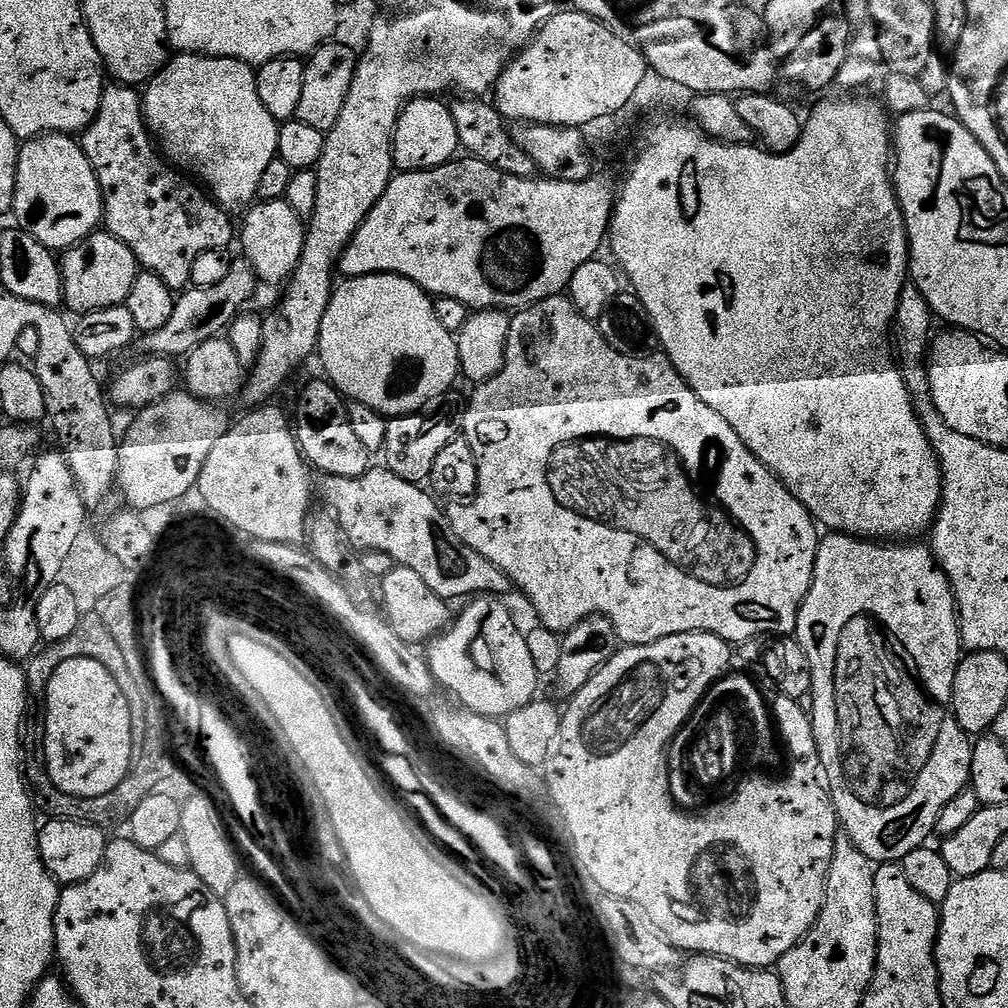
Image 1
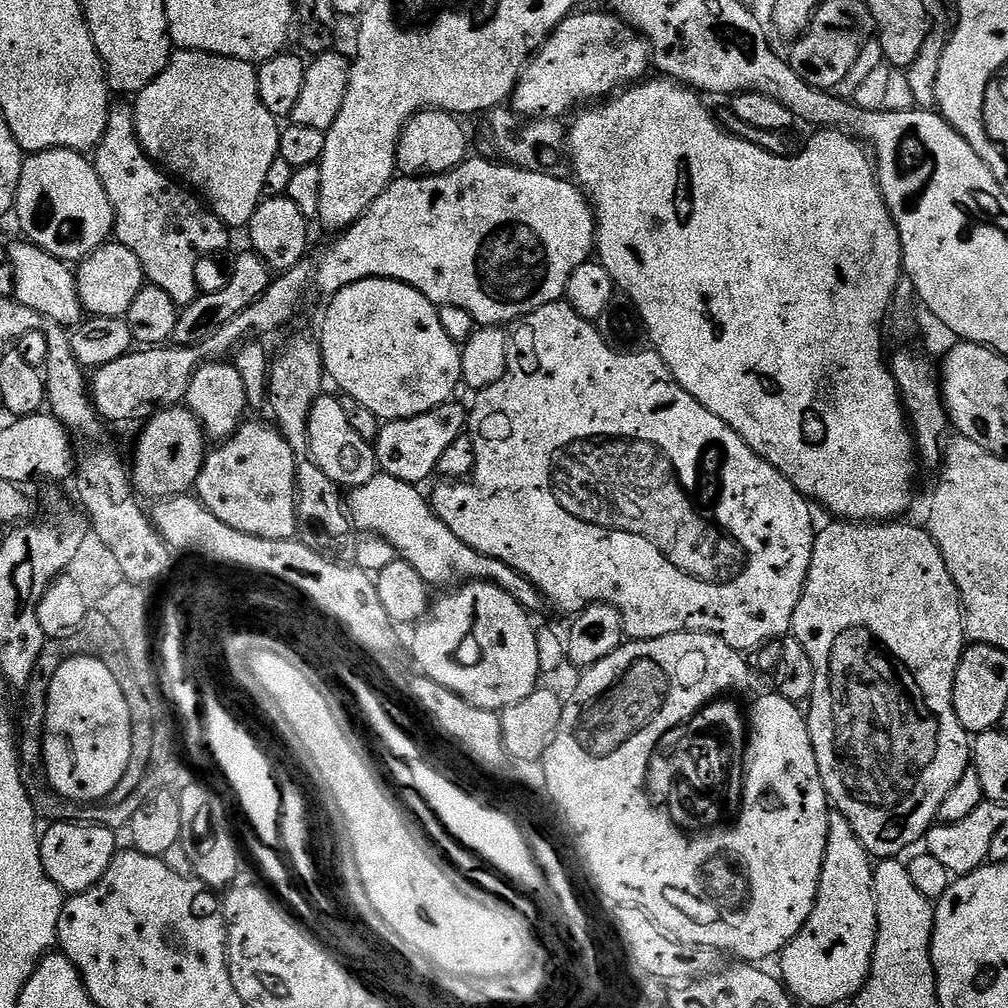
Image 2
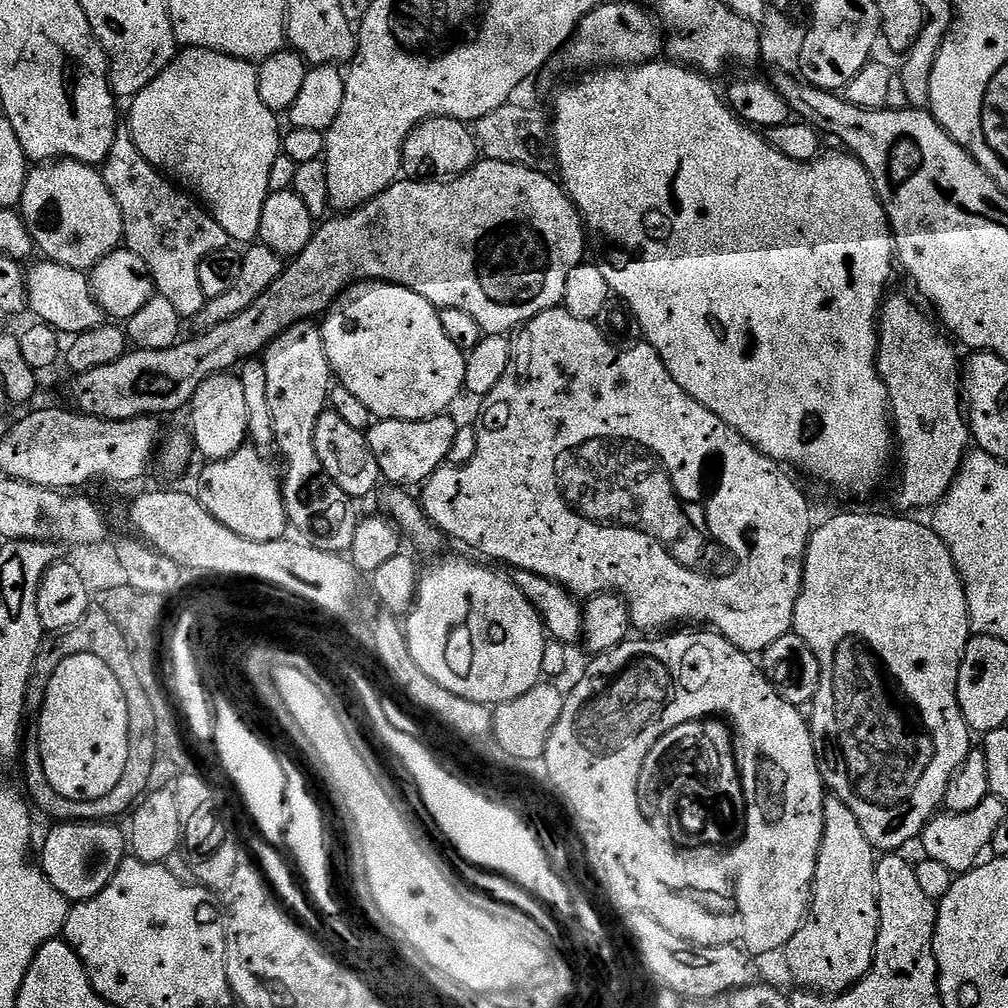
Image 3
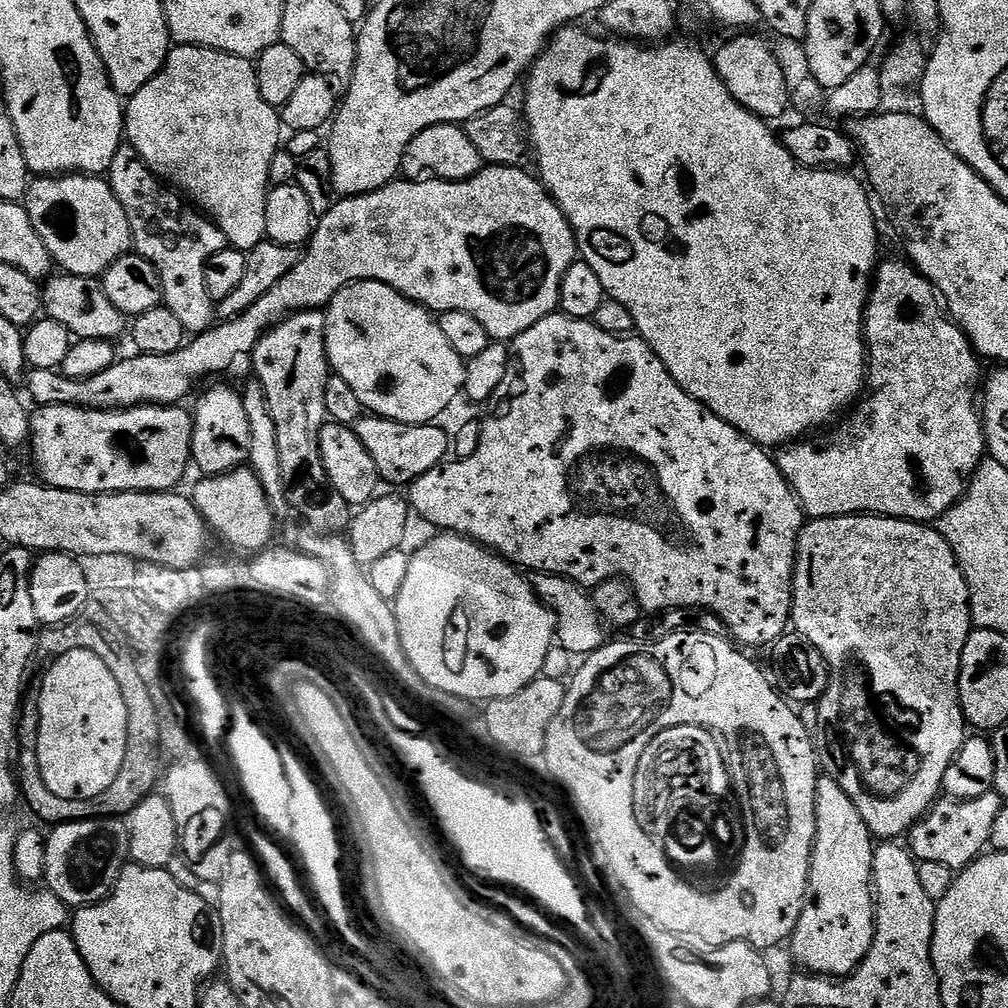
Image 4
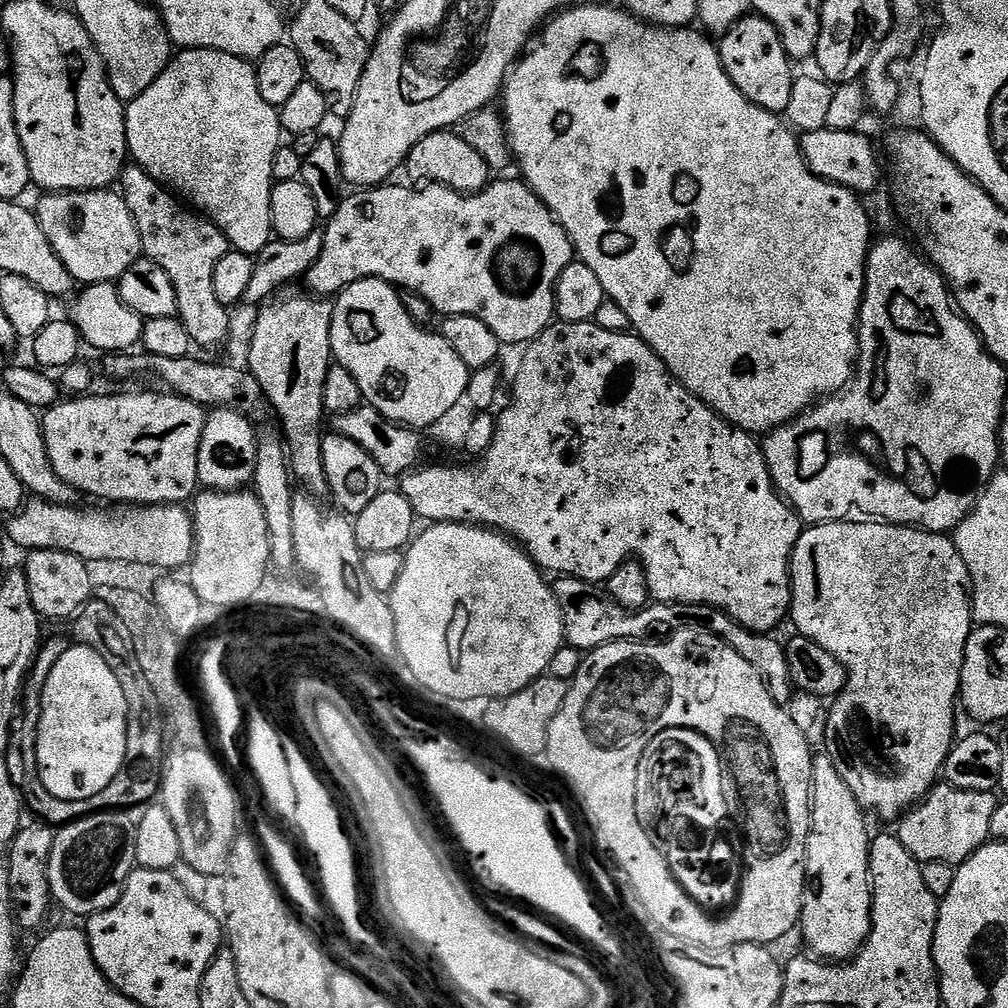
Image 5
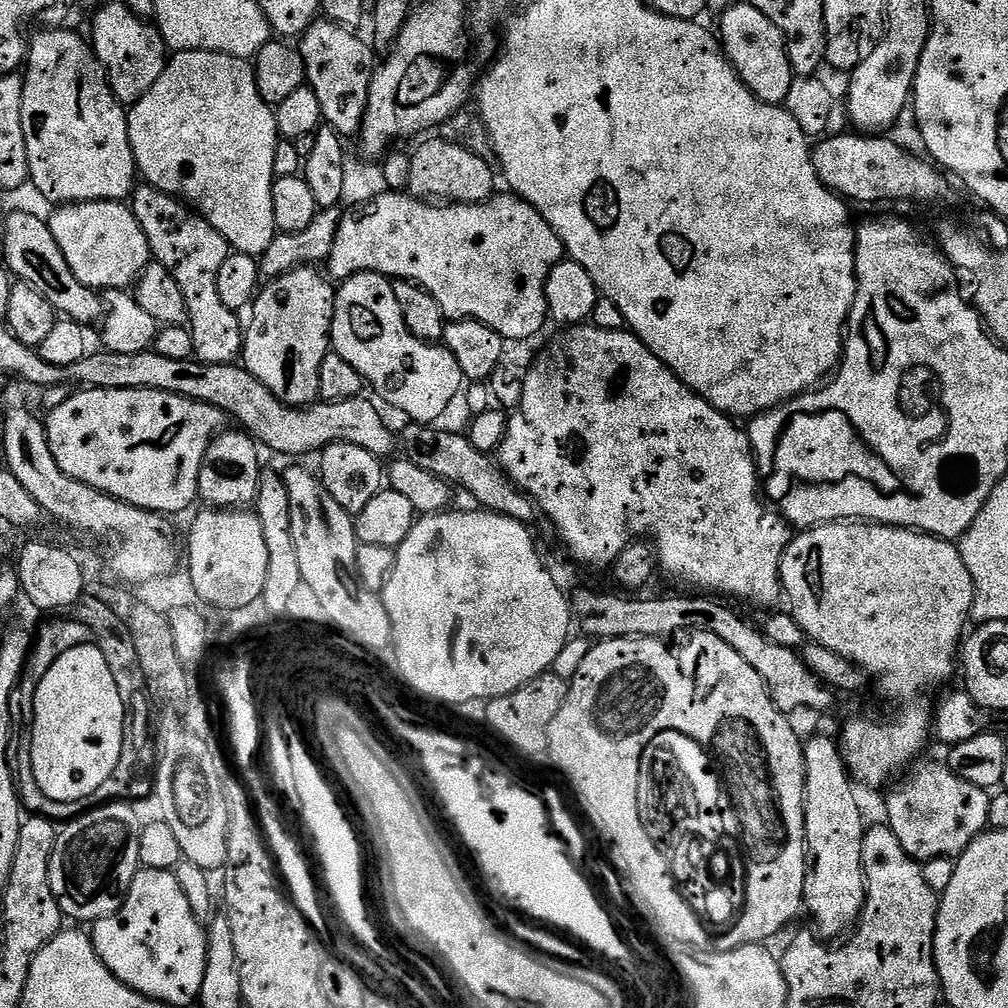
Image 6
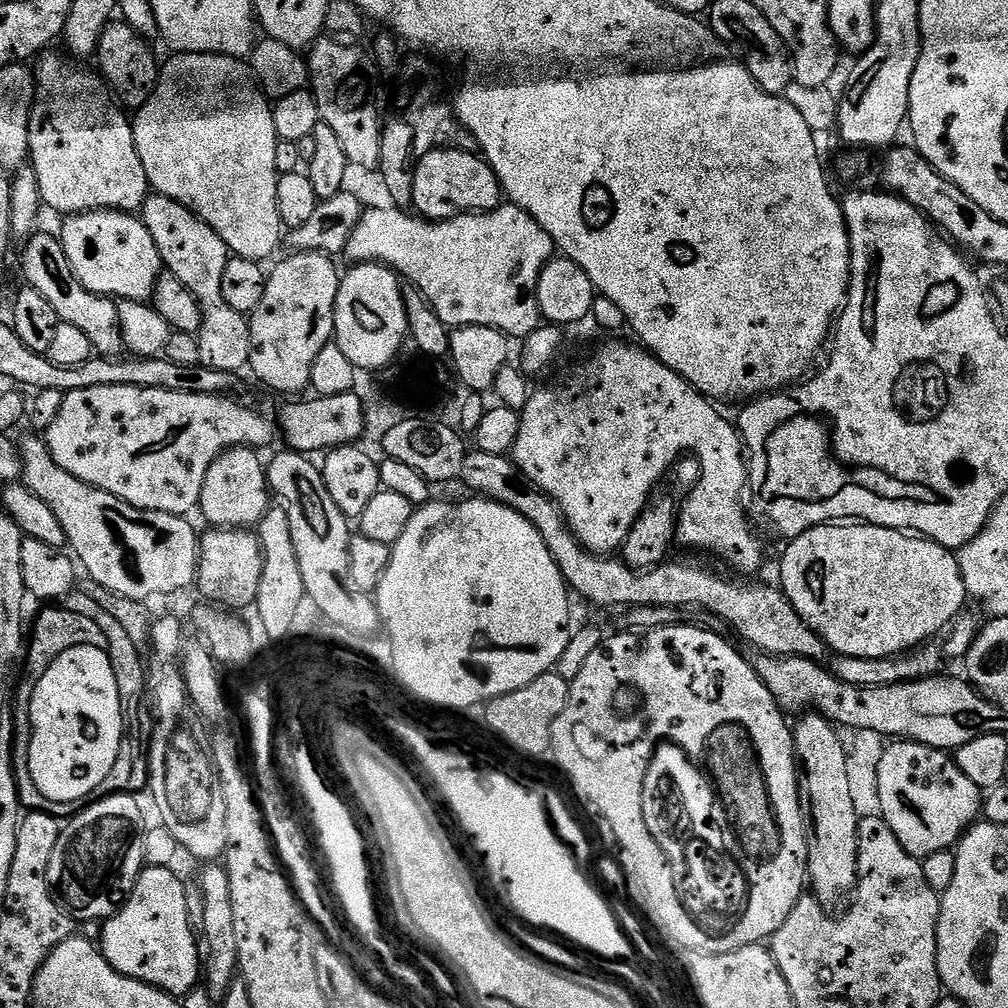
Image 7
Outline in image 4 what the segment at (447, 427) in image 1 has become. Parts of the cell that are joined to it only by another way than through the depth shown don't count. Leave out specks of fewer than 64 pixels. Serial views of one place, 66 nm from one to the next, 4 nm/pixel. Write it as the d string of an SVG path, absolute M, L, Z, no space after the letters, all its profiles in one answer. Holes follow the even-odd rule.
M366 414L355 424L356 433L366 446L374 466L380 472L381 481L387 484L404 484L411 486L422 474L434 470L445 463L447 452L450 452L450 436L440 429L439 423L403 424L393 420L384 420L381 416Z

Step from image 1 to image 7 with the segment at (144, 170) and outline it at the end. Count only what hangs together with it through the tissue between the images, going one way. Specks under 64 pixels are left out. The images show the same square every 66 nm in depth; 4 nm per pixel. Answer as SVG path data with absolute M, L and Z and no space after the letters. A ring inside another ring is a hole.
M149 194L138 215L146 230L150 230L154 246L158 246L161 265L174 274L174 278L178 278L178 282L182 282L198 302L204 319L196 336L199 364L210 370L233 374L239 373L239 368L247 369L250 358L249 317L229 306L222 294L222 273L230 259L226 242L222 242L222 238L218 238L202 218L195 216L192 209L174 202L174 198Z

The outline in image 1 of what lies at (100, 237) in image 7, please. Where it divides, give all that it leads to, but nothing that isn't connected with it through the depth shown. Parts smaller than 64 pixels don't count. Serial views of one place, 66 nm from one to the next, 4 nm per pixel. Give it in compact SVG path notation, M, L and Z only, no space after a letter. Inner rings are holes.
M49 134L25 140L19 145L16 193L12 203L15 223L23 232L29 232L38 242L42 242L42 246L51 248L56 254L63 253L88 239L101 227L104 219L104 199L98 186L96 172L90 166L83 147L72 140L75 139L68 134Z

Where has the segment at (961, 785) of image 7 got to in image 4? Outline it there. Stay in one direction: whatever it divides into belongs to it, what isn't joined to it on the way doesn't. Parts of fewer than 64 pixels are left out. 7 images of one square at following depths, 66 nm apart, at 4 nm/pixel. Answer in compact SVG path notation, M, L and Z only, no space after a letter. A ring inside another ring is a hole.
M996 791L982 794L973 800L937 799L921 820L907 833L906 844L917 861L942 862L954 870L968 868L985 855L990 842L990 829L1006 801Z

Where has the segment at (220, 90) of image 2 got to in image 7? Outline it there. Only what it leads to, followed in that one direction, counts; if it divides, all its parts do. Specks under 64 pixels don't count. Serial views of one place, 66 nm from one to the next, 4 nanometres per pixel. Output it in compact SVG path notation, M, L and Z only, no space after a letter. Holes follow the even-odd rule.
M177 52L169 57L168 61L163 61L160 76L156 79L156 85L150 98L146 98L146 102L141 108L135 109L132 120L134 146L138 150L138 158L142 158L142 167L146 169L149 189L166 198L174 198L174 202L192 209L195 216L202 218L202 222L206 222L206 226L210 226L214 230L214 234L218 234L218 238L222 238L222 242L226 242L232 256L264 262L264 259L274 255L276 247L282 244L282 225L278 214L278 173L274 166L274 150L278 141L274 130L272 104L254 83L249 65L243 59L222 54L210 54L209 52Z

